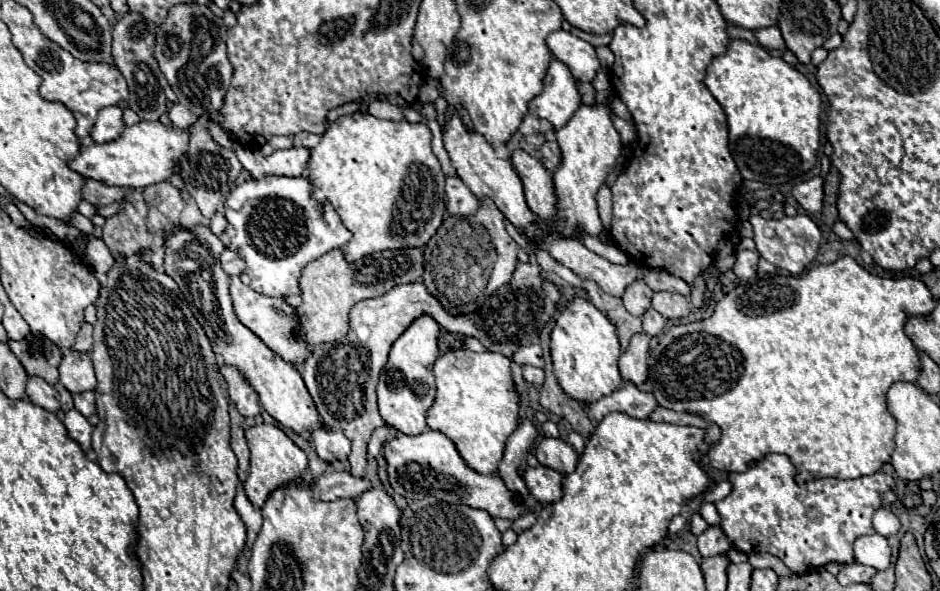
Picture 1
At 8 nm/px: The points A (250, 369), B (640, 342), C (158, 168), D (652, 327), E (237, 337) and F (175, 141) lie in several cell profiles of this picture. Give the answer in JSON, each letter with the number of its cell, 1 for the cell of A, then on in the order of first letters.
{"A":1,"B":2,"C":3,"D":4,"E":1,"F":3}

